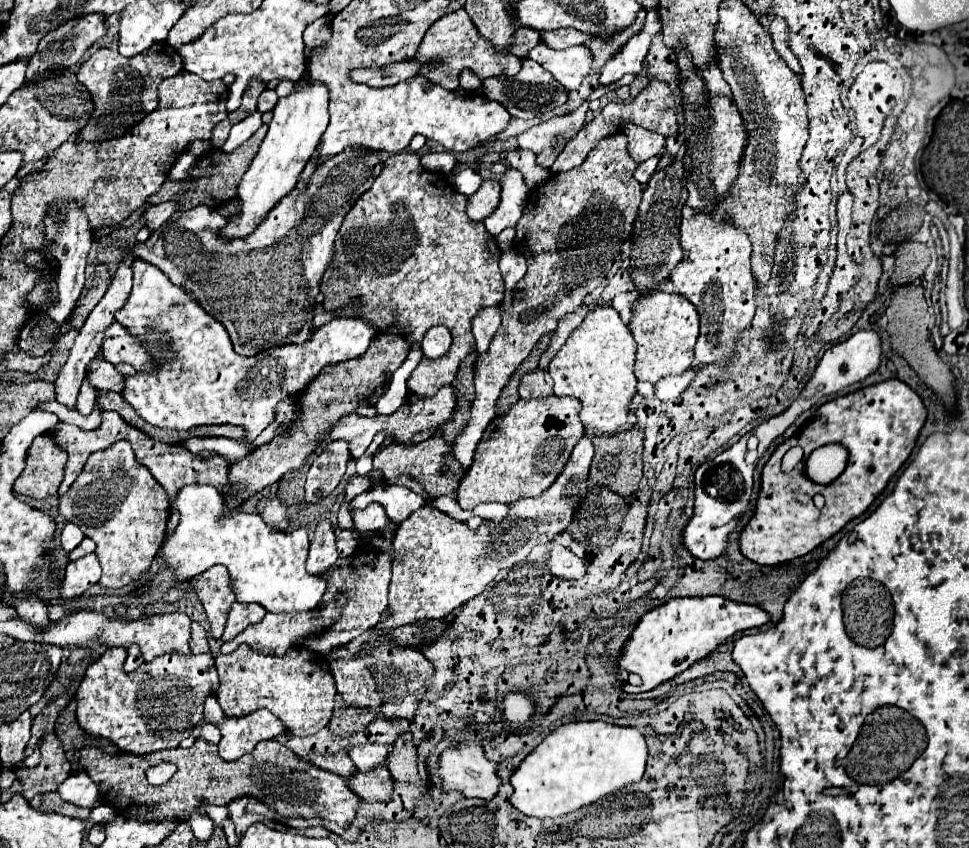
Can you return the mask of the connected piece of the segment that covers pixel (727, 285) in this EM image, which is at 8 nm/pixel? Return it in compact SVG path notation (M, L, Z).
M695 214L691 220L681 222L681 246L683 246L683 258L681 264L677 264L671 270L671 282L675 286L675 292L685 296L693 306L697 306L697 312L701 316L701 334L695 344L695 358L693 368L705 366L705 362L717 362L717 358L731 356L737 344L737 336L741 334L741 328L747 328L755 316L755 280L751 276L751 242L747 234L739 228L733 228L727 222L715 222L709 214Z

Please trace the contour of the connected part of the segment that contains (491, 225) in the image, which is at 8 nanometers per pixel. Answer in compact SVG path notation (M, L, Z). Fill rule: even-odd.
M514 168L508 169L503 174L501 188L503 188L503 196L501 196L503 200L499 208L493 214L489 214L483 222L492 236L496 236L505 228L517 226L529 194L529 188L525 186L521 172L517 172Z

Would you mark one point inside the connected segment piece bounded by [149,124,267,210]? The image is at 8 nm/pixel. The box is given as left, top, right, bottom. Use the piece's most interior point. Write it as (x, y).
(215, 177)

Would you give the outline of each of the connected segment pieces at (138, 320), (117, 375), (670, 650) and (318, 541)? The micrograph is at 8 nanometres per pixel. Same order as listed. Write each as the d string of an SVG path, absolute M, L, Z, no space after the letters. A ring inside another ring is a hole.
M136 258L132 269L131 293L123 308L115 314L115 320L137 336L143 336L149 328L153 328L155 332L167 332L173 338L173 348L177 350L175 360L171 364L165 364L159 372L137 372L135 376L127 376L127 384L123 390L123 398L139 412L139 416L159 428L191 430L201 424L235 424L243 426L249 432L249 442L253 442L271 424L271 420L275 420L275 406L279 404L279 400L291 400L291 396L301 394L325 366L361 356L377 334L377 328L371 322L363 322L361 318L337 318L329 324L319 326L301 346L287 344L269 348L251 358L239 356L233 350L231 338L223 324L219 324L219 320L215 320L211 314L203 312L203 308L199 308L199 304L183 288L173 286L159 268Z
M95 356L87 366L87 374L93 374L93 386L101 386L103 392L121 392L125 376L115 368L115 364Z
M723 596L669 600L647 612L631 634L623 658L619 658L619 678L623 680L623 688L625 692L647 692L707 658L729 636L749 628L761 628L767 622L769 616L763 608L755 608L755 604L735 604ZM629 674L637 674L643 684L631 686L627 682Z
M315 530L307 556L307 572L313 576L321 576L337 562L337 558L339 554L337 554L333 530Z

